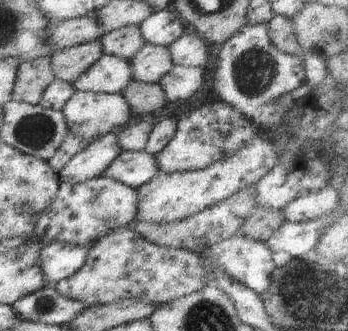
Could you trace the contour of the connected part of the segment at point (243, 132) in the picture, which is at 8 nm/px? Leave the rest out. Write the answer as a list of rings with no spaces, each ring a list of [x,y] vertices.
[[[211,95],[199,108],[187,109],[177,116],[175,137],[154,156],[162,173],[202,170],[221,161],[227,153],[245,149],[257,134],[257,126],[225,102]]]

